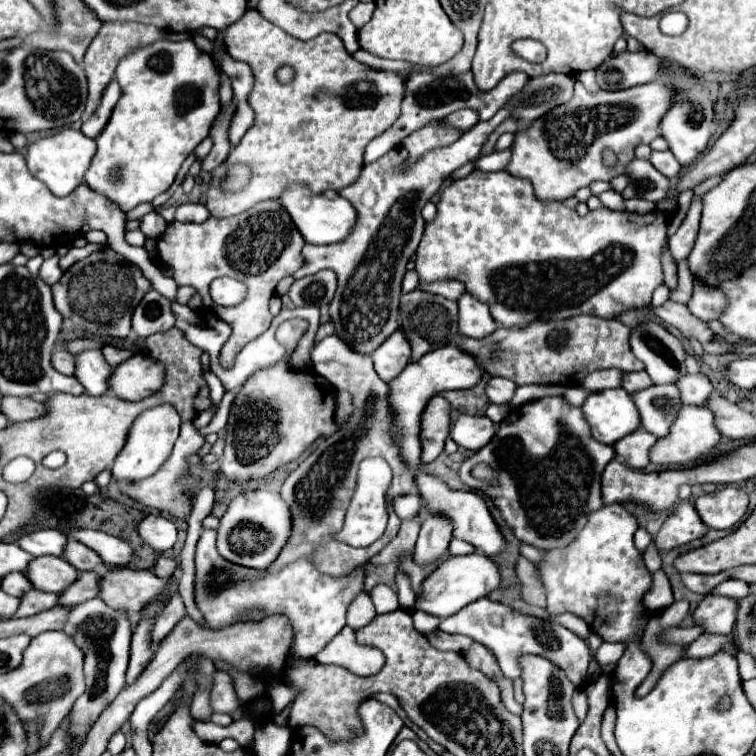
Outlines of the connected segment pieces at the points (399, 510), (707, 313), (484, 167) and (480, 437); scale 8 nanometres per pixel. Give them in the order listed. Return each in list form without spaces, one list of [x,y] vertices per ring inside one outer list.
[[[411,495],[411,497],[397,497],[397,499],[393,499],[393,507],[395,507],[395,513],[401,519],[413,519],[413,517],[419,515],[421,503],[419,503],[417,495]]]
[[[695,285],[693,297],[687,307],[701,321],[713,321],[719,319],[719,315],[727,307],[727,297],[719,289],[703,289],[703,285]]]
[[[511,150],[495,151],[487,156],[483,156],[476,161],[476,169],[485,172],[504,170],[510,162]]]
[[[461,415],[451,429],[451,439],[469,451],[481,449],[493,435],[497,425],[489,421],[487,417],[473,417],[473,415]]]

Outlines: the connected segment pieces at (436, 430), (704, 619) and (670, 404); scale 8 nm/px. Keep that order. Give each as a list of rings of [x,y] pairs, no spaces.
[[[433,397],[423,411],[423,463],[431,463],[443,451],[451,425],[451,403],[445,397]]]
[[[707,595],[695,609],[695,621],[705,629],[705,633],[727,635],[733,631],[739,601],[735,597]]]
[[[653,385],[635,393],[633,401],[641,413],[643,429],[655,437],[669,435],[669,427],[683,407],[679,389],[675,385]]]

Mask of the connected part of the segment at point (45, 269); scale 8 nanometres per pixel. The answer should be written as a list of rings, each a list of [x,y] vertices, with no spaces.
[[[55,253],[55,255],[51,255],[49,259],[45,259],[43,261],[43,265],[41,265],[41,269],[39,269],[39,277],[47,283],[47,285],[53,285],[53,283],[57,283],[59,281],[59,277],[63,275],[63,271],[59,269],[59,255]]]

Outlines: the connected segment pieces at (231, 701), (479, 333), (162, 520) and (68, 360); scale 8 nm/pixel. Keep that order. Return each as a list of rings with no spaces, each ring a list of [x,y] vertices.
[[[221,671],[215,673],[215,685],[211,691],[211,705],[213,705],[213,711],[219,711],[219,713],[231,713],[239,707],[239,699],[235,695],[231,677],[227,673],[221,673]]]
[[[469,293],[459,299],[459,333],[473,339],[489,337],[497,329],[487,303],[477,301]]]
[[[147,515],[139,523],[139,535],[157,551],[167,551],[177,541],[177,527],[173,521],[161,515]]]
[[[55,349],[53,351],[53,365],[63,375],[73,375],[75,373],[75,355],[71,355],[65,349]]]

